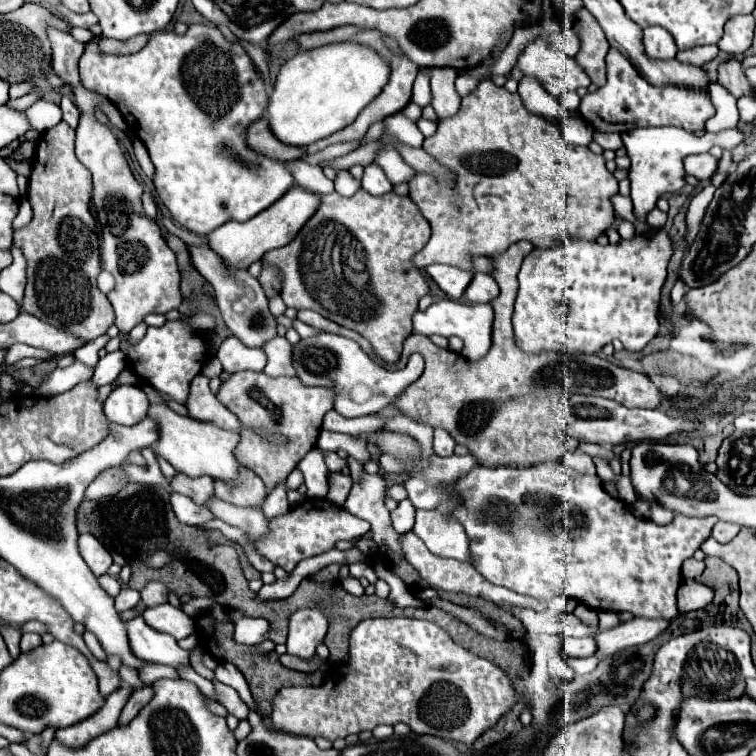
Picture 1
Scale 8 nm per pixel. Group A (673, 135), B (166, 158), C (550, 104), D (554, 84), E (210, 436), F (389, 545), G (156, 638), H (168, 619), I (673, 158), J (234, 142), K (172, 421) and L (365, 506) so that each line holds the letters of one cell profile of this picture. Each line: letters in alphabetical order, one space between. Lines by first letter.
A I
B J
C
D
E K
F L
G
H

